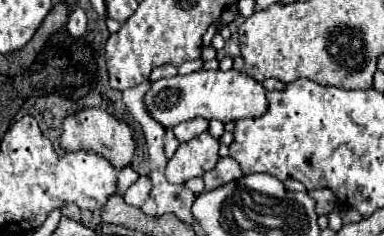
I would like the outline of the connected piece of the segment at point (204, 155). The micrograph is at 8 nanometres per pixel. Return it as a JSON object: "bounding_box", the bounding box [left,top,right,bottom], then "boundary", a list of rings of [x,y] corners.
{"bounding_box":[165,132,219,184],"boundary":[[[203,132],[193,140],[179,144],[177,152],[167,162],[167,170],[165,170],[167,182],[183,184],[189,178],[203,176],[207,170],[211,170],[217,164],[219,160],[217,150],[219,150],[219,142],[209,132]]]}

